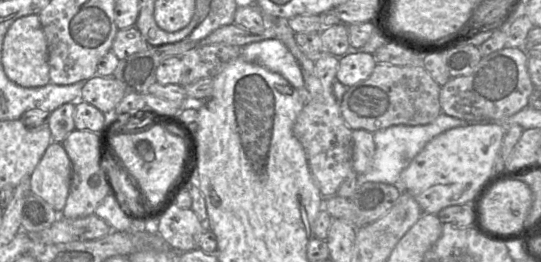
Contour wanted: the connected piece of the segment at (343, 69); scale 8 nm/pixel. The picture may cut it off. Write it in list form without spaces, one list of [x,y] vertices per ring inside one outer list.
[[[346,53],[339,59],[336,80],[346,87],[351,87],[366,80],[372,74],[376,64],[373,54]]]

